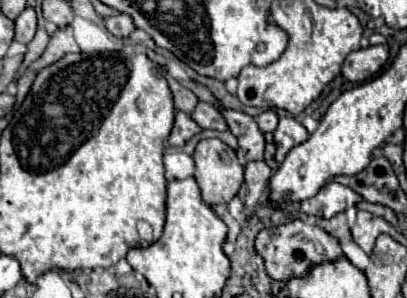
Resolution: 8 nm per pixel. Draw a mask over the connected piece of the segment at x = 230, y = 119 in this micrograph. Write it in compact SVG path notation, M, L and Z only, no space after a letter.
M224 109L222 111L230 131L236 135L240 149L246 153L246 161L256 161L262 159L264 153L264 135L260 133L256 121L242 113L242 111L234 111L234 109Z

